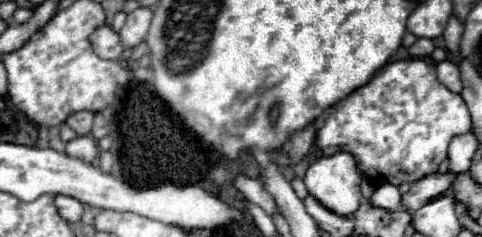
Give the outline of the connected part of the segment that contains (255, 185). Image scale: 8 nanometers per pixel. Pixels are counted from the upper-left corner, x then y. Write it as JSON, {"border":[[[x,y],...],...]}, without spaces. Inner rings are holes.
{"border":[[[240,173],[240,175],[234,177],[232,183],[234,183],[234,187],[236,187],[248,201],[260,205],[268,215],[278,213],[278,209],[276,209],[276,205],[274,205],[274,199],[264,191],[260,179],[252,179],[252,177]]]}

